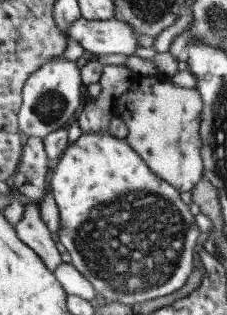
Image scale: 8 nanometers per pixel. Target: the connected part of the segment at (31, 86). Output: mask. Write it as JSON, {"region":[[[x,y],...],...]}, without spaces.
{"region":[[[55,56],[43,63],[43,66],[29,77],[24,86],[24,102],[20,109],[20,129],[26,138],[45,136],[67,127],[75,117],[77,109],[83,103],[85,96],[81,92],[81,69],[75,61],[69,61],[63,56]]]}

